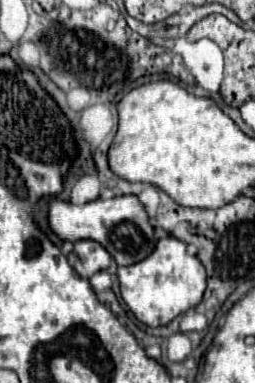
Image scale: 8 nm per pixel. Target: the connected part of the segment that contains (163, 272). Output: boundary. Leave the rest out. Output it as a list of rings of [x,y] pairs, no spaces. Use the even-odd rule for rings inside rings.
[[[175,237],[159,239],[155,251],[139,261],[137,265],[119,267],[117,269],[121,295],[127,307],[135,313],[135,317],[149,325],[149,327],[161,327],[171,323],[175,317],[187,313],[189,309],[195,309],[205,295],[205,267],[197,257],[187,253],[187,245]]]

